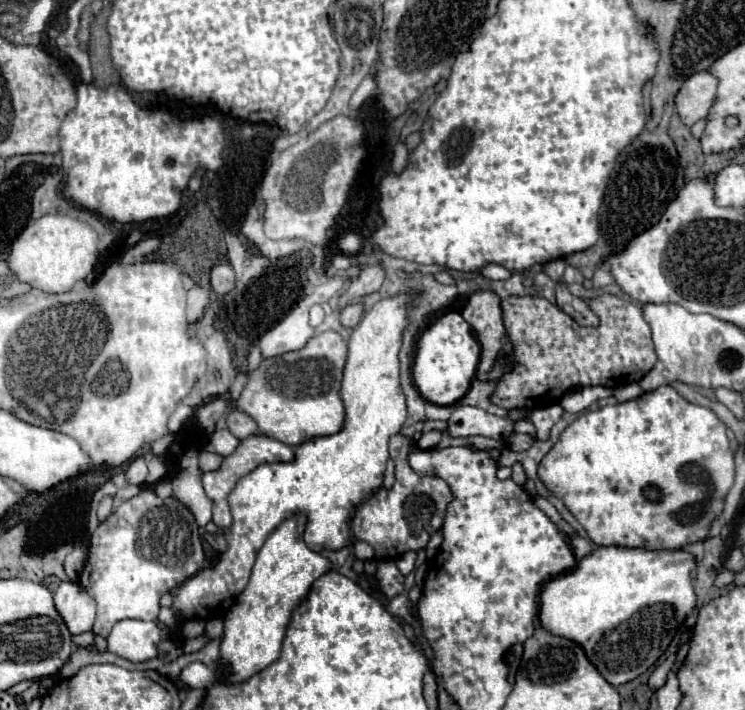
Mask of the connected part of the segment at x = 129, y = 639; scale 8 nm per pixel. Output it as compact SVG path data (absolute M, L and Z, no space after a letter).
M124 619L112 627L106 639L108 651L132 663L144 663L158 655L160 629L154 621Z

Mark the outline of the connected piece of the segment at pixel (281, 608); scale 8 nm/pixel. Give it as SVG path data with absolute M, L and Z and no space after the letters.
M304 515L286 519L258 551L250 581L224 619L224 637L218 659L220 675L216 673L220 683L236 685L240 681L248 681L252 673L258 673L276 661L292 611L308 595L312 581L330 571L330 563L306 547L302 539L304 523Z

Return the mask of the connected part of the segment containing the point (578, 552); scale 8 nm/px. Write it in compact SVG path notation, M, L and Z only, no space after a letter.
M570 535L570 543L572 543L572 549L574 549L574 555L576 555L576 559L582 559L582 557L586 557L588 553L590 553L590 545L588 545L588 541L584 541L582 537L578 537L578 535Z

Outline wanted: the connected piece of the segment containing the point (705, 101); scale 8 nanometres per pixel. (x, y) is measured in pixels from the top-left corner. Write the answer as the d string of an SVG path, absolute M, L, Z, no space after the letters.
M708 71L694 73L684 81L676 95L676 113L686 127L692 127L698 119L704 119L714 97L718 79Z

